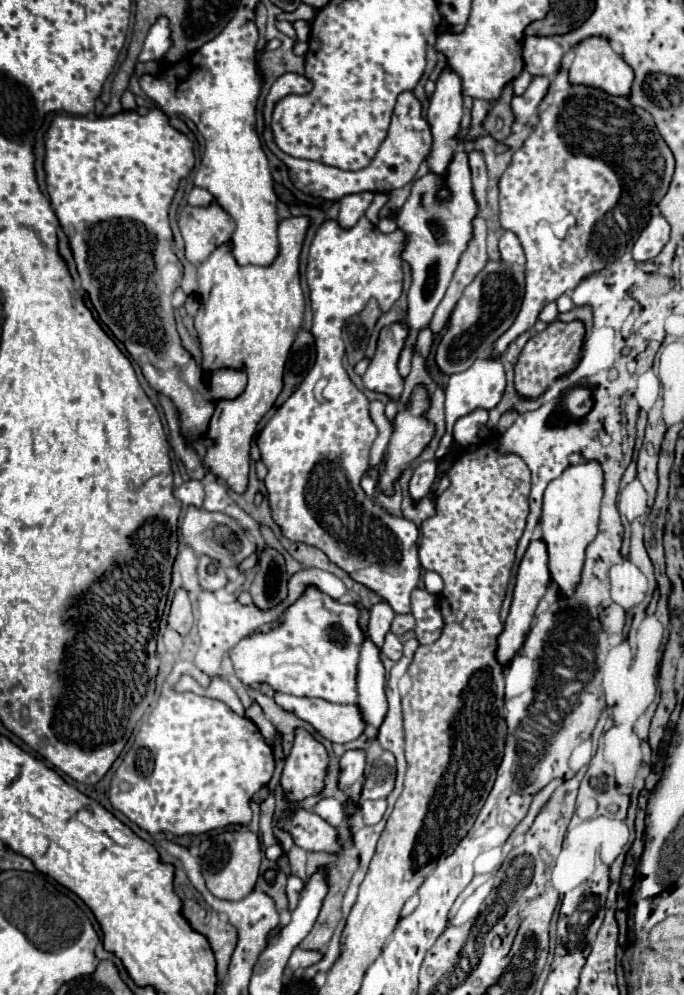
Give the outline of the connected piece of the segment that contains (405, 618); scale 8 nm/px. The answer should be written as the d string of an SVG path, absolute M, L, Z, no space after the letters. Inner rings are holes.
M397 614L391 622L391 632L397 634L397 636L401 636L407 630L413 630L413 628L415 628L415 620L413 620L411 614Z

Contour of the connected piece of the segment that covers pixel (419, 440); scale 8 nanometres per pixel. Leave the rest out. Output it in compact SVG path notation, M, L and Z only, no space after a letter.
M417 384L409 396L407 406L397 412L395 420L393 420L393 432L391 432L391 440L387 444L385 450L385 458L383 458L383 470L377 478L377 488L385 494L385 496L393 496L395 494L395 482L401 478L403 470L407 470L413 460L429 446L433 434L435 434L435 424L431 420L425 418L427 410L431 408L431 392L425 388L425 384Z

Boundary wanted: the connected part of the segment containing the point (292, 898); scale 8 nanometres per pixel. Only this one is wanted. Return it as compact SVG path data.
M291 876L289 882L287 882L287 896L289 896L289 910L293 910L297 906L297 900L299 900L299 894L303 890L303 880L297 878L297 876Z

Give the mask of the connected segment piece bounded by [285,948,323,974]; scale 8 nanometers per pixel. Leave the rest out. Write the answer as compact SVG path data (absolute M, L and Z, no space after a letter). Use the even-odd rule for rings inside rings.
M295 948L295 950L293 950L293 956L289 958L289 964L287 964L285 972L287 972L287 974L293 974L297 968L307 968L307 966L311 966L311 964L319 962L319 960L321 960L321 956L323 956L321 952Z

